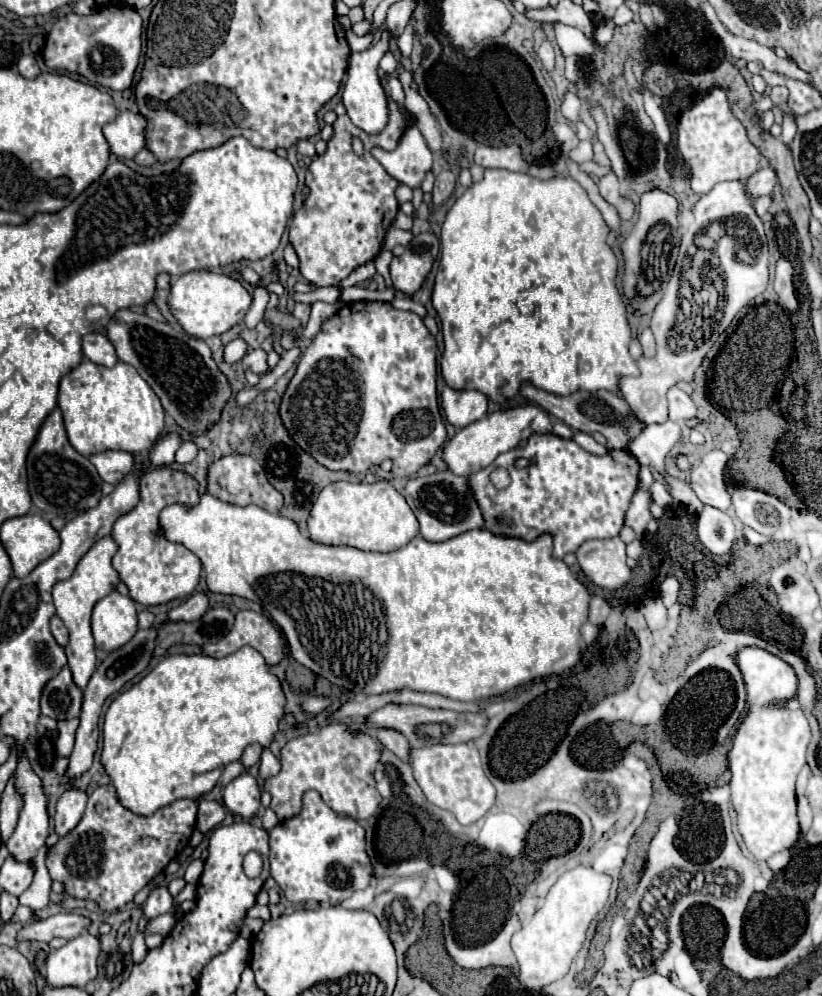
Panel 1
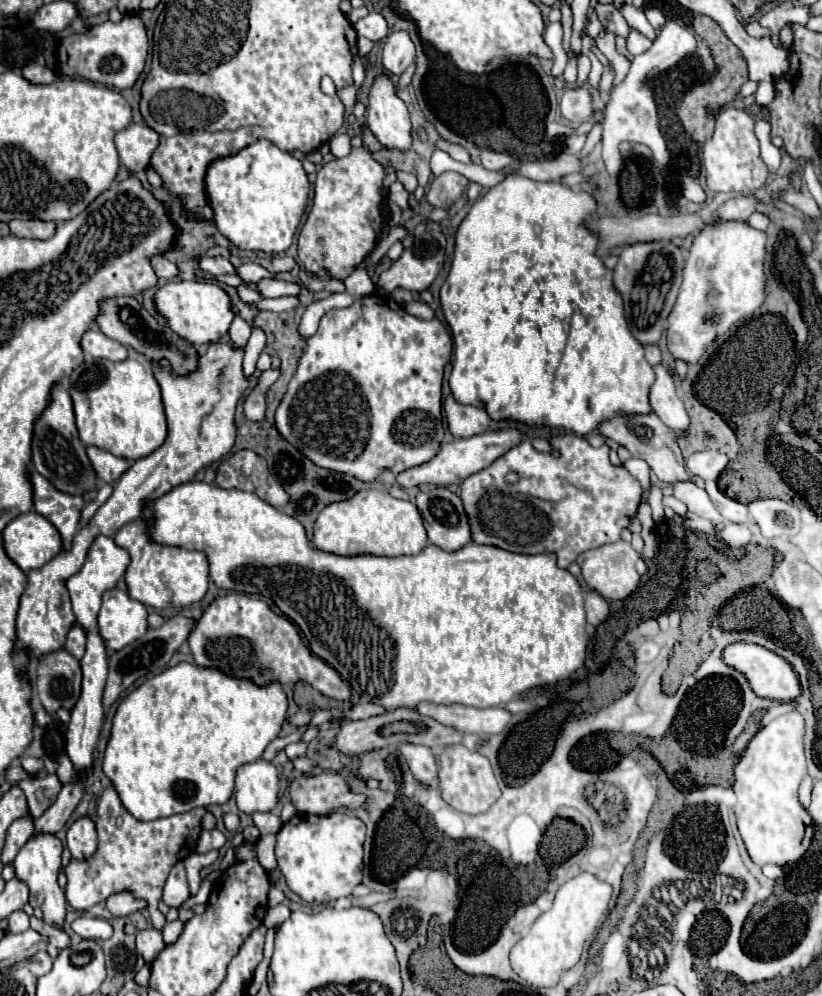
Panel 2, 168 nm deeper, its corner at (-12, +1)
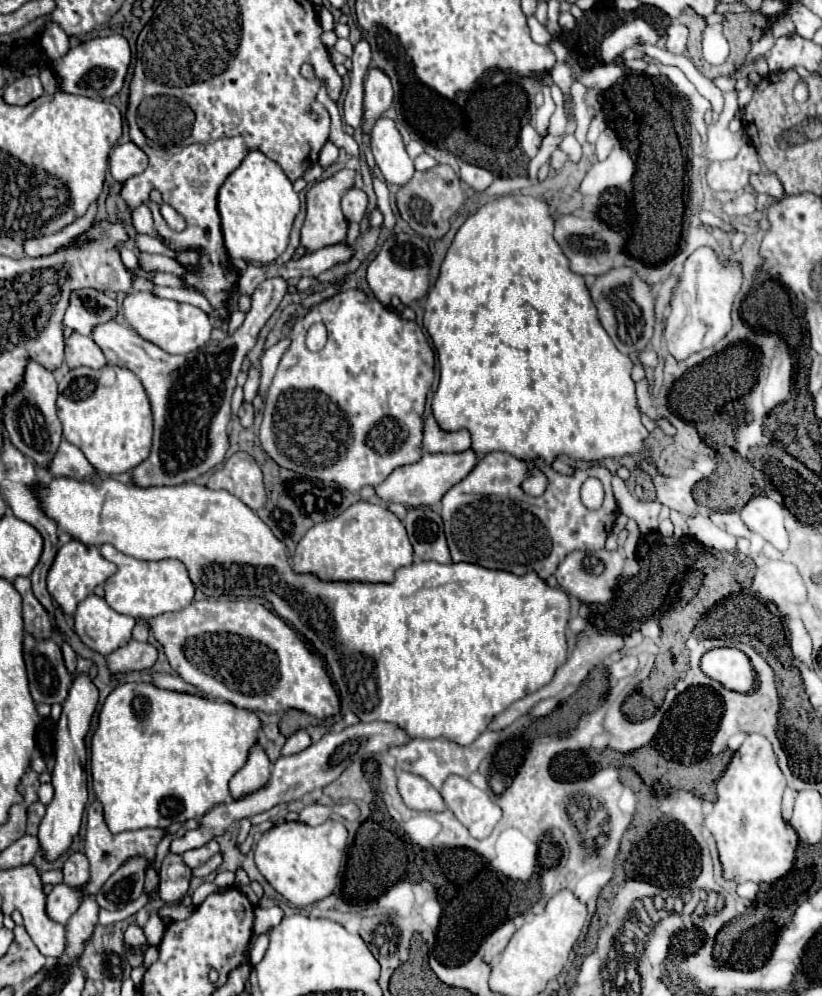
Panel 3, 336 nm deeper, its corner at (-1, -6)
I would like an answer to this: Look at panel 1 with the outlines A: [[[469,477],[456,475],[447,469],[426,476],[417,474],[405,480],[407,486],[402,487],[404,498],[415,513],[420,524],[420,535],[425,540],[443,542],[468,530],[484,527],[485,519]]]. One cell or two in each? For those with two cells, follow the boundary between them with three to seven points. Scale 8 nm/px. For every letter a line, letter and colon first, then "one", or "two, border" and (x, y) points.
A: one

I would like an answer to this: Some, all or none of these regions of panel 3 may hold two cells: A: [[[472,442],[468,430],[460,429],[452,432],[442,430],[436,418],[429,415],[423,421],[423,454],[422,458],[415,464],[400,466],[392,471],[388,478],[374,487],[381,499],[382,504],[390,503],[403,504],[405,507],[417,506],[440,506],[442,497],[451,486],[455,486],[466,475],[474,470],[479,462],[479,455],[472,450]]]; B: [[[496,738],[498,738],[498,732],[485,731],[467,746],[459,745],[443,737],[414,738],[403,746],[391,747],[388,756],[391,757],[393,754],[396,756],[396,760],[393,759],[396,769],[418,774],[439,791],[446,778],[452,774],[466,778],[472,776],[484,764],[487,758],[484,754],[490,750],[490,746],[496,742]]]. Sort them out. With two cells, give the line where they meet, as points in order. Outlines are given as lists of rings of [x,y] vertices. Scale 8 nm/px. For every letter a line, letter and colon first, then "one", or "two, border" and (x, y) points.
A: two, border (470, 447), (457, 452), (423, 451)
B: one

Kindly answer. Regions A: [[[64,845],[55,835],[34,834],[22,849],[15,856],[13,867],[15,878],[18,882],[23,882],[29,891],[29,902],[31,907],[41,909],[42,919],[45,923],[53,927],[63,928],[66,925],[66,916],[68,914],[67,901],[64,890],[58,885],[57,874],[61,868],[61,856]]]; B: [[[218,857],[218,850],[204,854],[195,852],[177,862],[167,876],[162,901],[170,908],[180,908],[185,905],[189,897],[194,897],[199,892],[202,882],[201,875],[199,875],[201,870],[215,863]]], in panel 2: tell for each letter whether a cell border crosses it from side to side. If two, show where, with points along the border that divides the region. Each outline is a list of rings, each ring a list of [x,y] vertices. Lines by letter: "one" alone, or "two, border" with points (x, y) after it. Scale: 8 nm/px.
A: one
B: two, border (184, 860), (183, 865), (190, 896)

